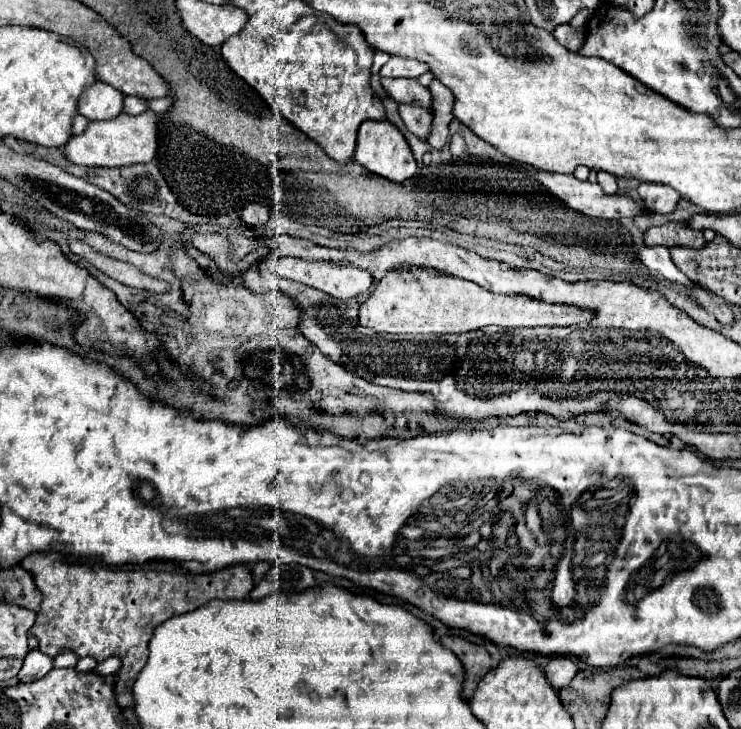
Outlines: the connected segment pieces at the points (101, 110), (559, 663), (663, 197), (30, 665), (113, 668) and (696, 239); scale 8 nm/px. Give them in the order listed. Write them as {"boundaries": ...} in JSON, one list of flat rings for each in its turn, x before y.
{"boundaries":[[[95,82,87,86,77,102,77,112,87,120,113,120,123,112,123,94,109,84]],[[553,658,553,660,543,668,543,672,545,672,547,680,551,682,551,686,553,686,555,690,559,690,559,688,567,686,567,684,573,680,573,676,577,674,577,666,575,666,573,660,569,660,569,658]],[[639,184,639,194,641,194,643,202,647,202,647,204,663,202,671,208,671,212,675,212,677,202,681,200,681,196,673,188,663,186,663,184]],[[31,650,23,658,23,666,17,674,17,680,19,682,35,682,35,680,43,678,51,668,53,668,53,658,49,658,41,650]],[[107,658,105,662,97,664,97,672,103,676,113,676,119,668,121,668,121,660,117,660,117,658]],[[667,222,663,226,651,226,645,232,645,246,687,246,687,248,701,248,705,246,703,232,691,230,681,222]]]}

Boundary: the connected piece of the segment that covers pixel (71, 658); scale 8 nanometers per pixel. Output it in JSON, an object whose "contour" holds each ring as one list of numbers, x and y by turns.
{"contour":[[61,652,57,658,55,658,55,668,75,668,77,664,77,656,73,652]]}

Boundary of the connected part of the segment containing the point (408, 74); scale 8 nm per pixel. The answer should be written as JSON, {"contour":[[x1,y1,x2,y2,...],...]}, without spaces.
{"contour":[[395,56,387,64,383,64,379,74,385,78,419,78,425,72,429,72,429,68,423,62]]}

